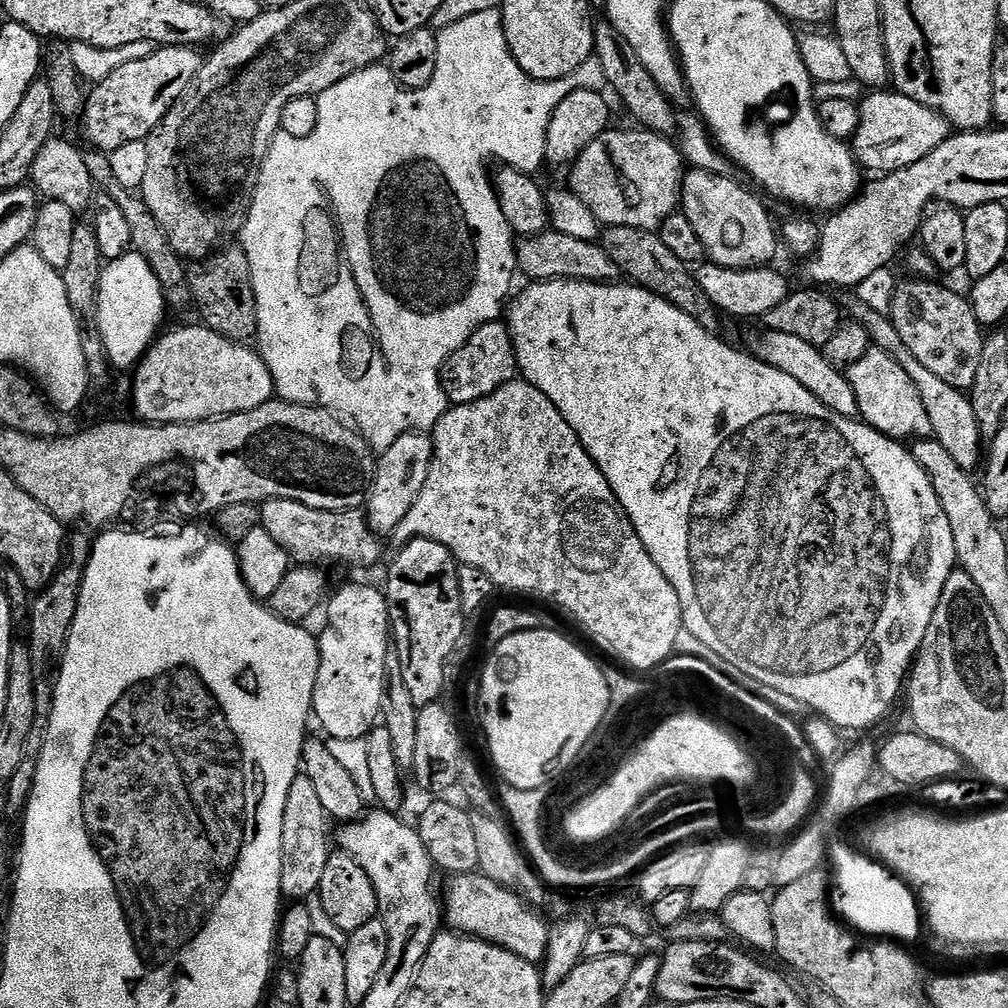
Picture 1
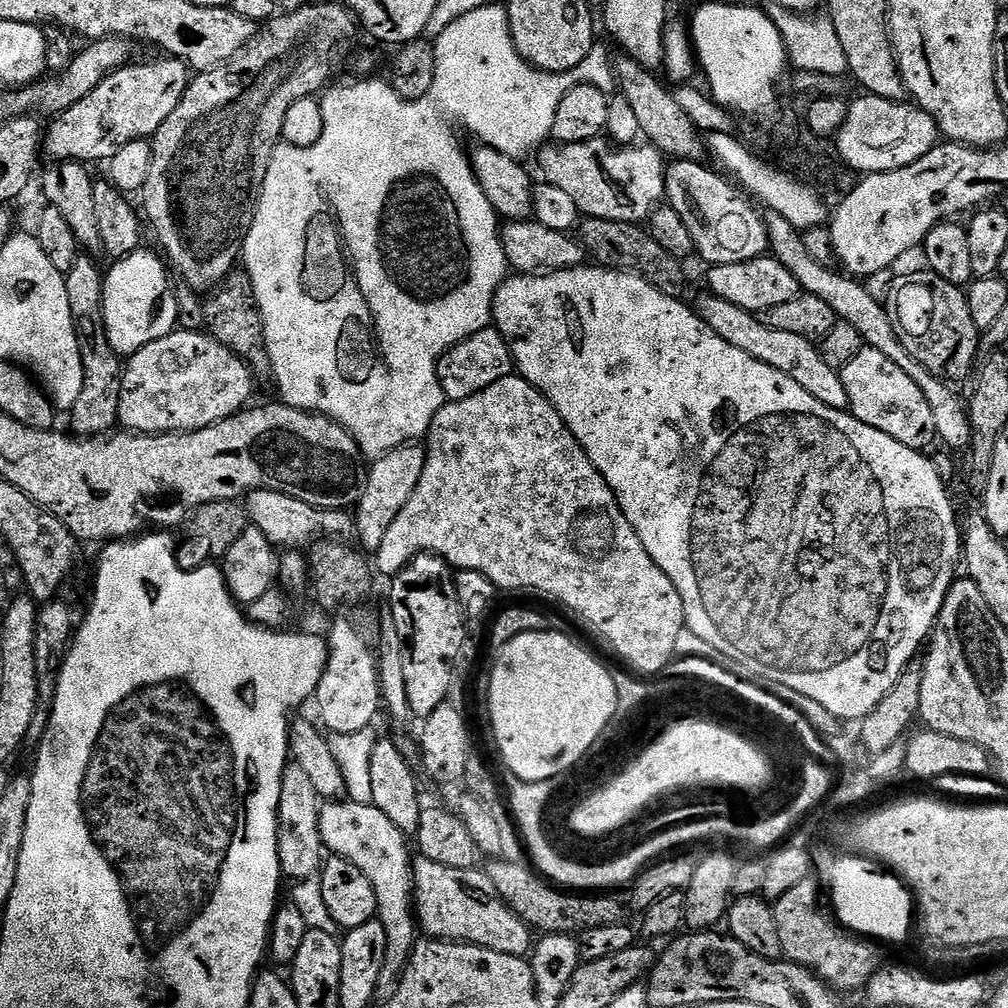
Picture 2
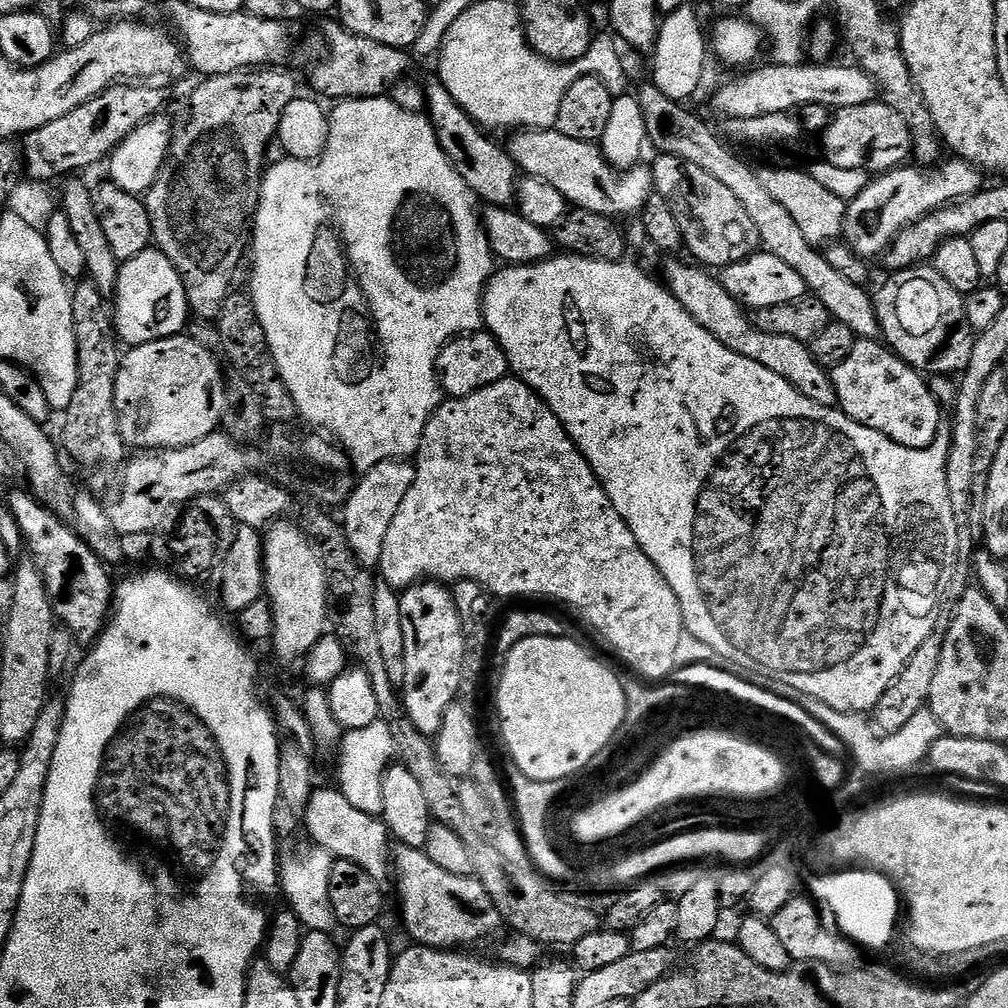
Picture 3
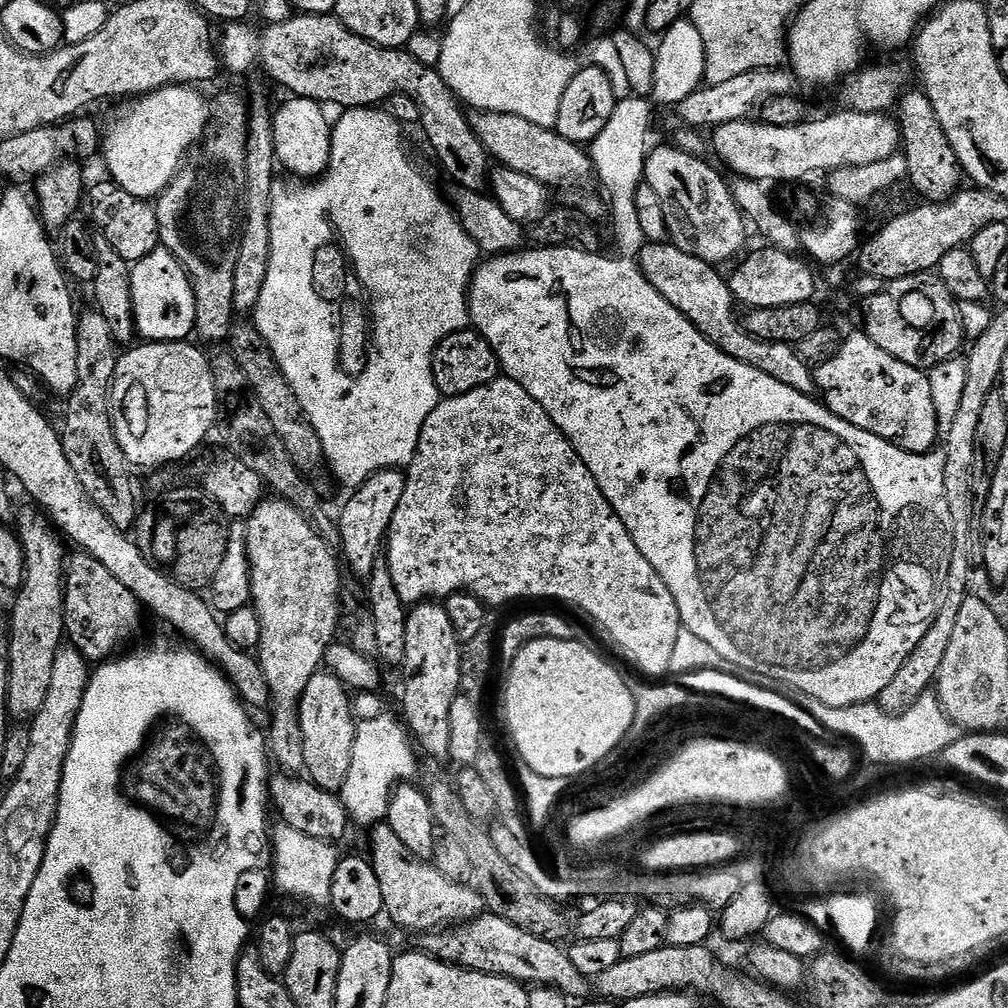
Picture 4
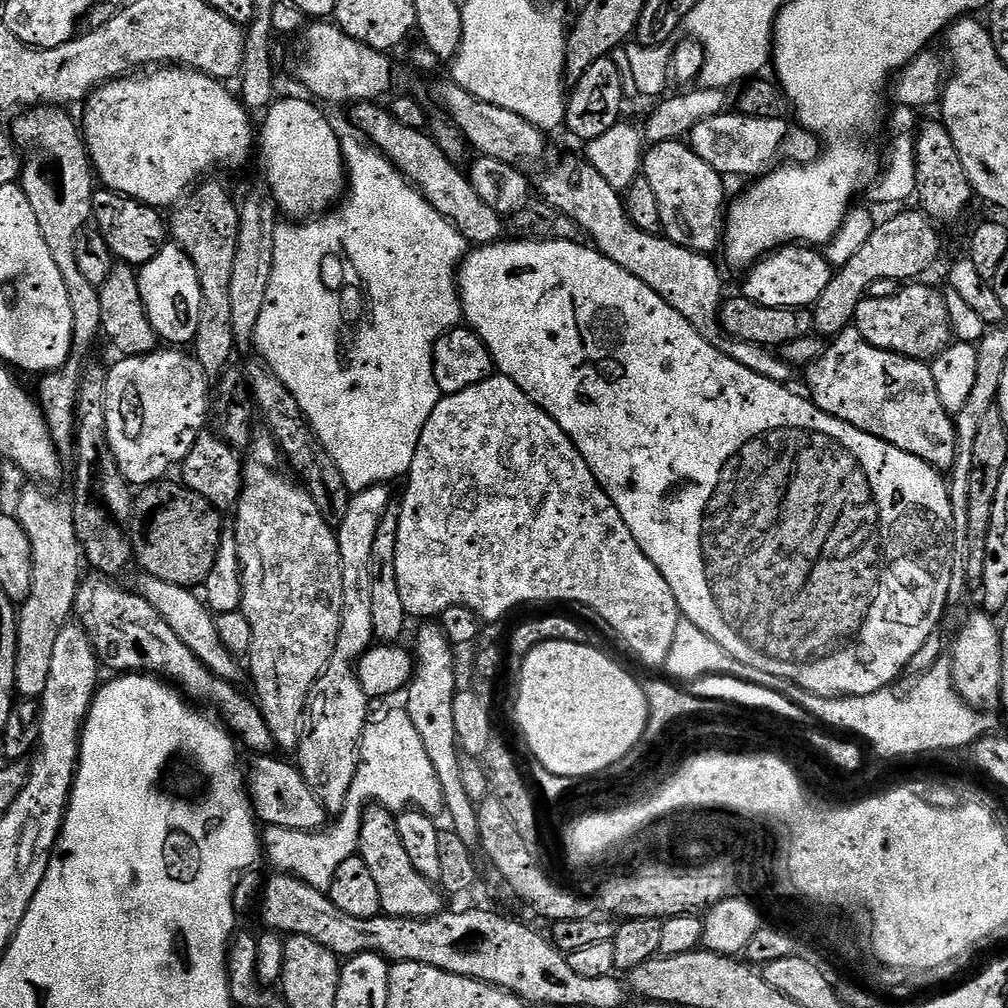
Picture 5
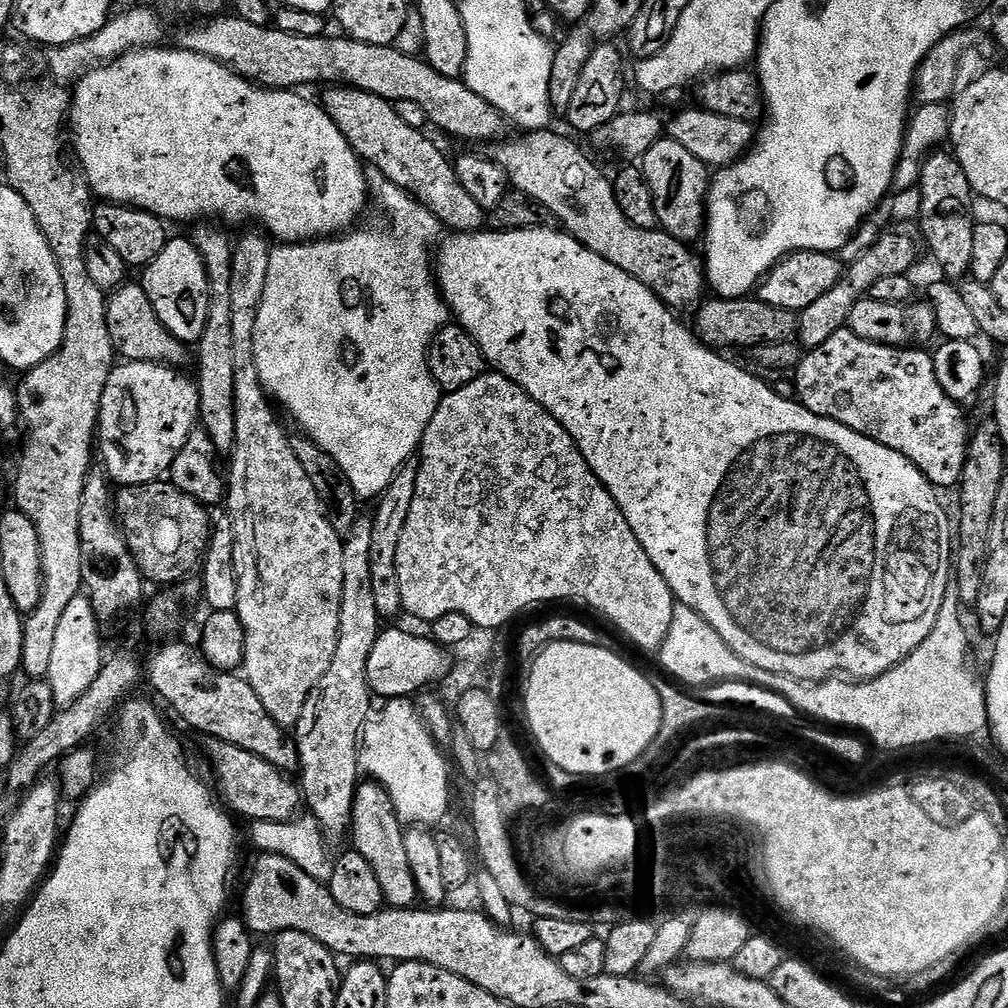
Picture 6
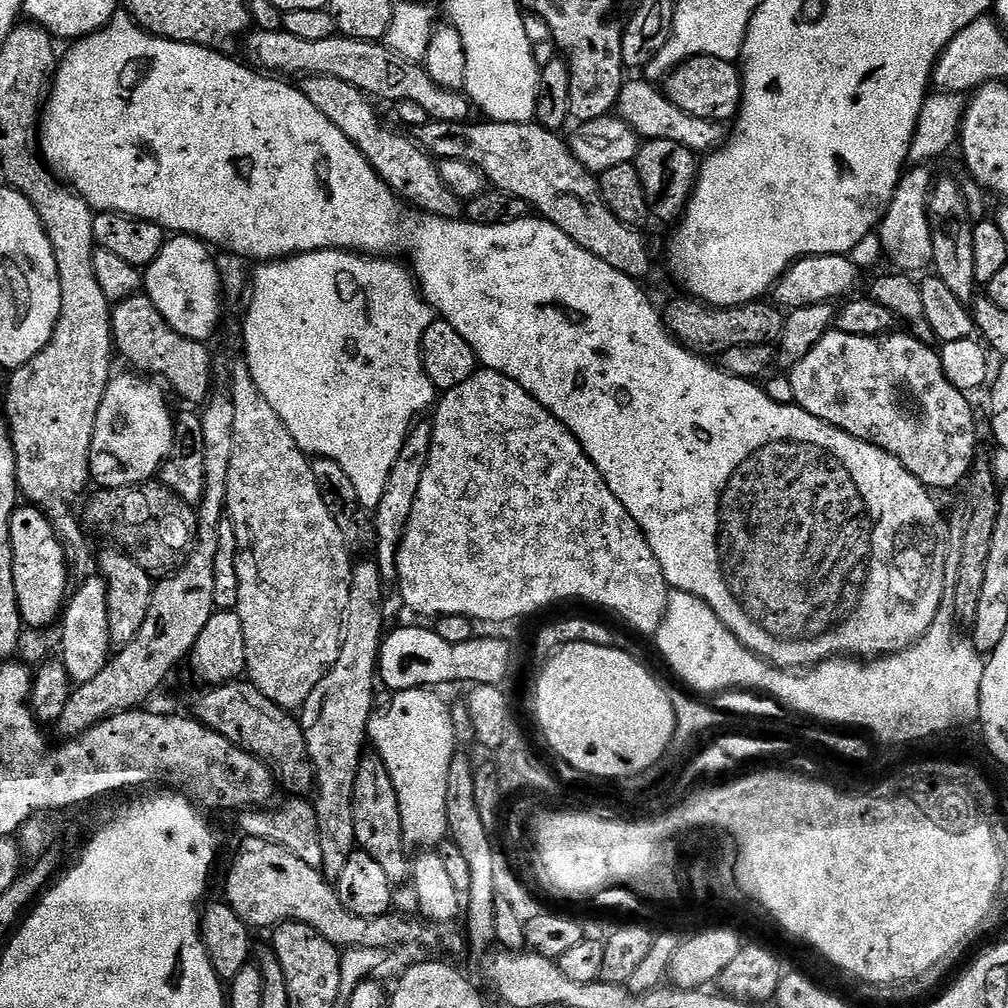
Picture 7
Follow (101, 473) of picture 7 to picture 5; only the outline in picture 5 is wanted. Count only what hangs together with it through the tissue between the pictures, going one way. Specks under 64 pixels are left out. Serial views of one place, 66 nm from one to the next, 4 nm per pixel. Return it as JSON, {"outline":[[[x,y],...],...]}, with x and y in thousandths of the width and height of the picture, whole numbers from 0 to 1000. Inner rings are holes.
{"outline":[[[163,343],[144,353],[125,353],[116,356],[112,365],[106,366],[105,379],[105,431],[113,458],[127,475],[128,481],[142,482],[164,475],[167,467],[174,465],[188,450],[206,417],[206,381],[208,374],[202,369],[193,352],[175,343]]]}

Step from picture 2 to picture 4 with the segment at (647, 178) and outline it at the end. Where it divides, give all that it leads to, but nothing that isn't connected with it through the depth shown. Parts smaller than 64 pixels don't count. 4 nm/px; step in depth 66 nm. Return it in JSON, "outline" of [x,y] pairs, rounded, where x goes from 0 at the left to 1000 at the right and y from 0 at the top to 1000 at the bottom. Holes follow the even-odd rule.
{"outline":[[[475,109],[465,110],[464,120],[470,133],[474,133],[474,141],[482,145],[485,156],[493,164],[514,169],[514,173],[526,173],[526,177],[545,185],[563,183],[566,179],[579,179],[583,174],[588,174],[584,152],[576,144],[558,137],[547,127],[522,121],[522,117],[514,117],[510,113]]]}

